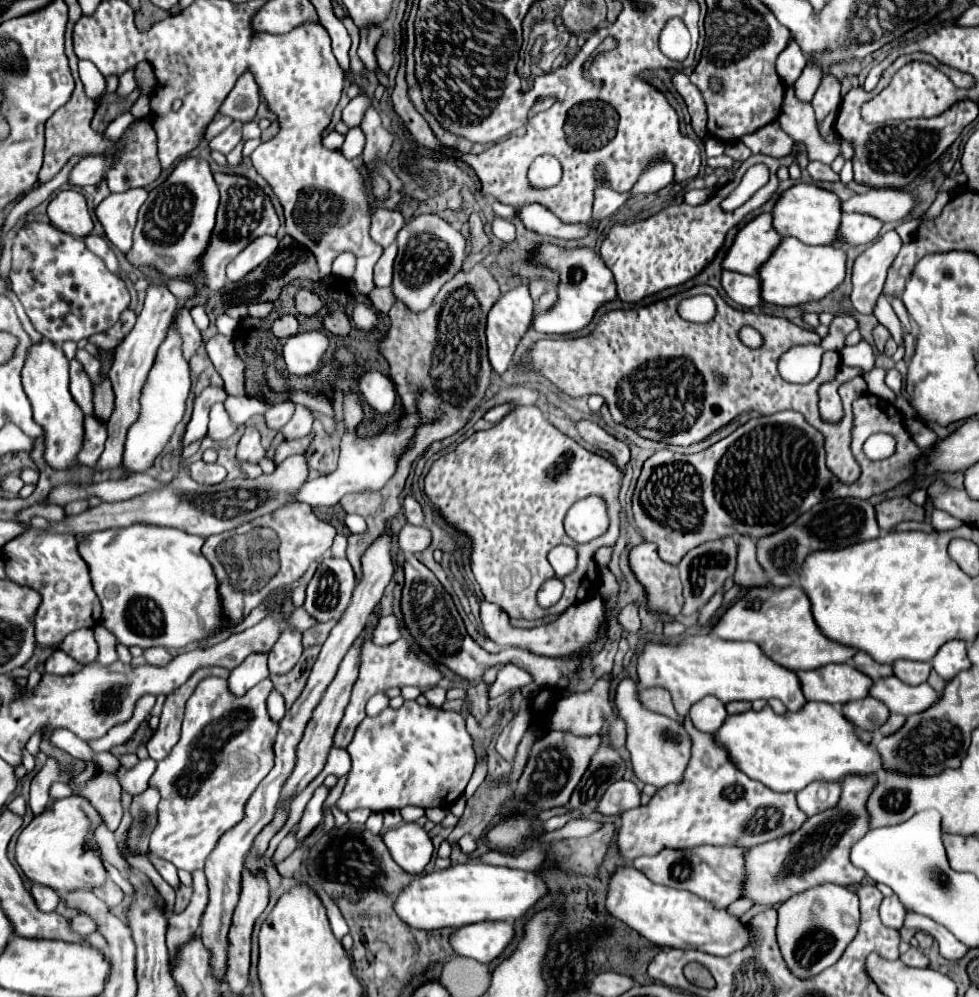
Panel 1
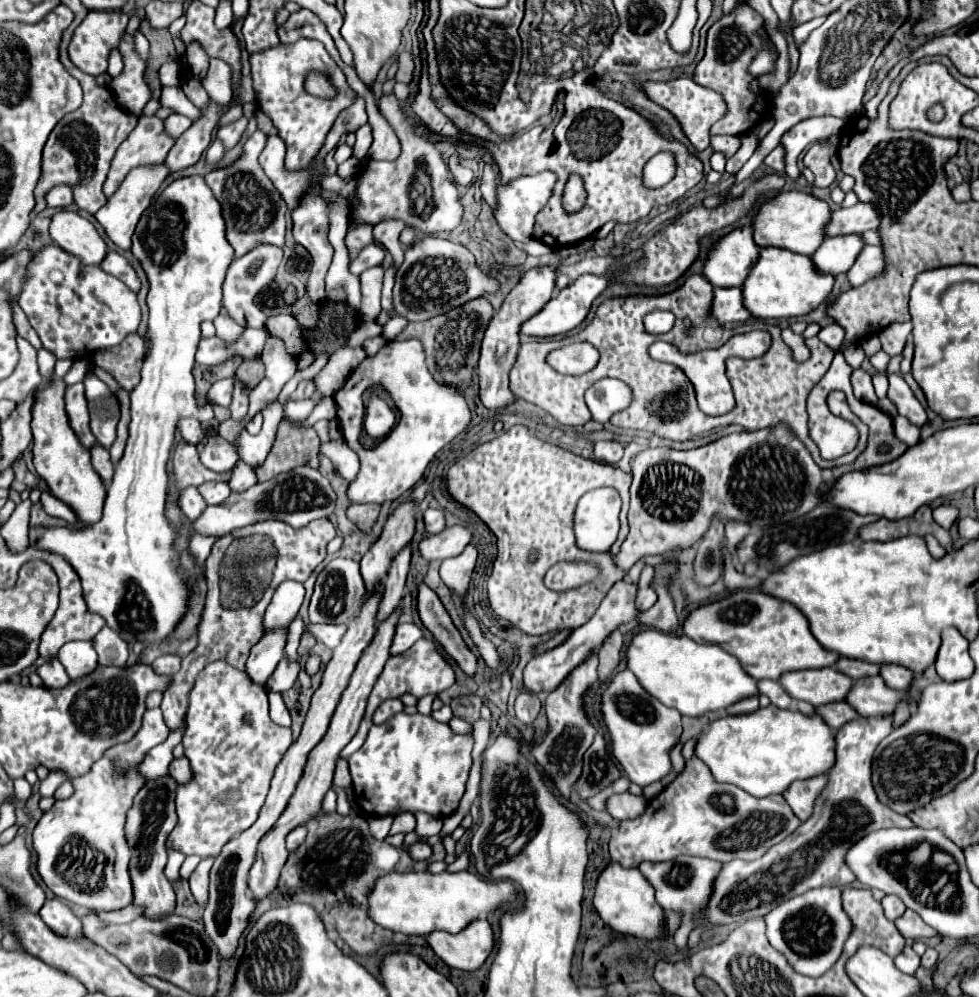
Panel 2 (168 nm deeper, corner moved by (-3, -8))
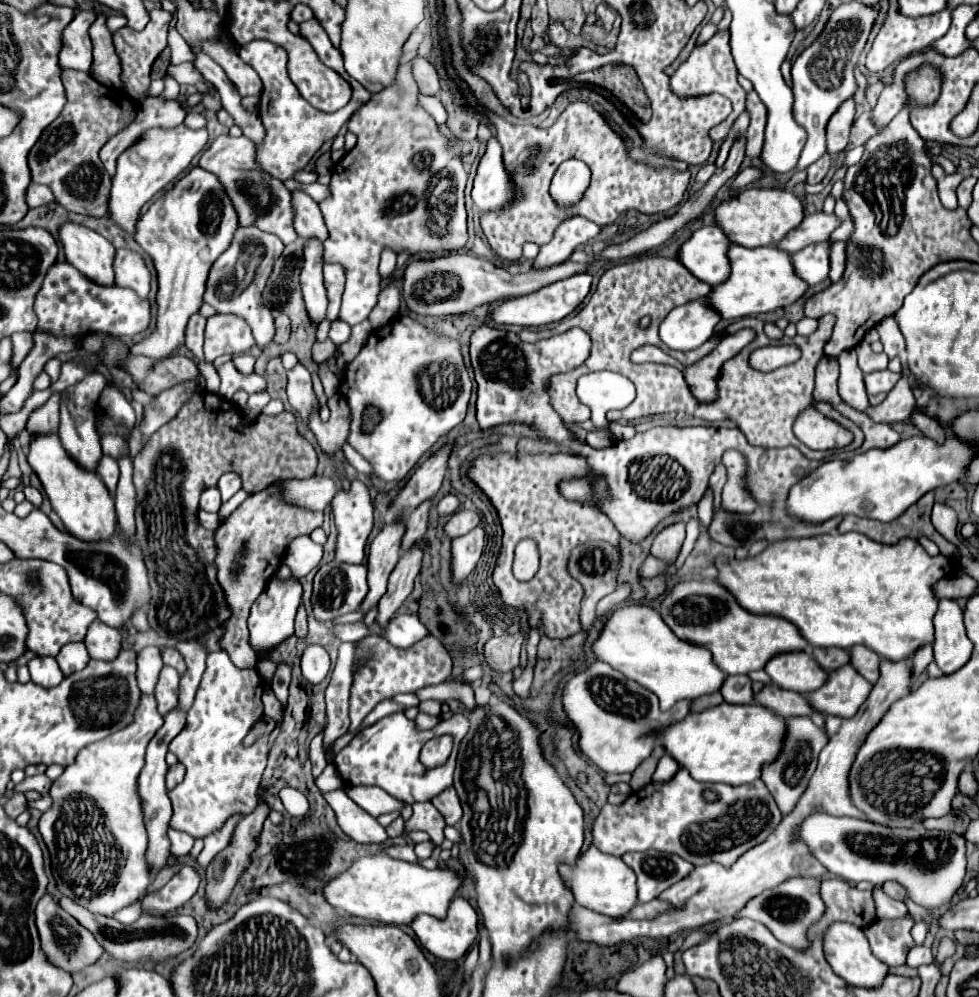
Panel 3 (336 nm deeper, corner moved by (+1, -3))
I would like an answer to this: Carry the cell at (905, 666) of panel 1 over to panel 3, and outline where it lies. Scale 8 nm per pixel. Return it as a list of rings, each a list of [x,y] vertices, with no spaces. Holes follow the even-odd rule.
[[[852,646],[852,650],[848,650],[852,654],[852,666],[856,668],[858,674],[862,674],[868,682],[876,682],[878,680],[878,654],[868,650],[866,646]]]

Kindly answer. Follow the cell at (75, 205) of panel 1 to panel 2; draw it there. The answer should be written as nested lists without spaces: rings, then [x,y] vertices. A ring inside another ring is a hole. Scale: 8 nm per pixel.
[[[58,211],[50,223],[50,235],[56,245],[78,255],[86,265],[98,265],[108,251],[96,227],[76,211]]]

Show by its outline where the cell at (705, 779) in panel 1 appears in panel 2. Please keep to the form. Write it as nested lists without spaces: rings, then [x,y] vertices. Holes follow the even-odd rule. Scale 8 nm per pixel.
[[[692,757],[686,761],[684,771],[658,797],[648,801],[640,817],[620,823],[608,847],[610,857],[622,867],[638,867],[644,861],[660,863],[678,855],[708,857],[720,863],[734,859],[754,861],[792,835],[796,827],[800,827],[800,819],[792,815],[782,795],[758,799],[736,785],[716,783],[708,765]]]

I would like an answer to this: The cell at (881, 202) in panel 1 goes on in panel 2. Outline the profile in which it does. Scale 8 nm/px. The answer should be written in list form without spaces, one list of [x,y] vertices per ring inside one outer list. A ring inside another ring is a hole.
[[[856,203],[850,209],[838,209],[832,213],[832,221],[826,229],[828,237],[848,235],[848,233],[864,233],[870,229],[878,229],[880,213],[870,203]]]

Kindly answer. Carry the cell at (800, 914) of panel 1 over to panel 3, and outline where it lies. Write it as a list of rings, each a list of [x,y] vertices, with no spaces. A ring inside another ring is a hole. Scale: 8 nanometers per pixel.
[[[788,878],[788,882],[782,882],[780,886],[774,886],[772,890],[764,890],[764,894],[758,894],[744,906],[744,910],[738,910],[734,918],[752,918],[756,922],[762,922],[780,942],[792,946],[792,948],[806,948],[808,940],[804,936],[806,928],[816,922],[824,912],[824,902],[820,898],[820,880],[816,878]]]

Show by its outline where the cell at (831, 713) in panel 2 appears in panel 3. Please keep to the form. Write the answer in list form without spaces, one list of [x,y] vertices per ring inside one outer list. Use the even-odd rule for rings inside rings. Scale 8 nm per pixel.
[[[768,684],[764,686],[758,694],[754,694],[754,700],[772,710],[774,714],[780,714],[782,718],[792,718],[792,716],[810,716],[814,714],[814,710],[808,706],[808,702],[792,690],[784,690],[776,684]]]

